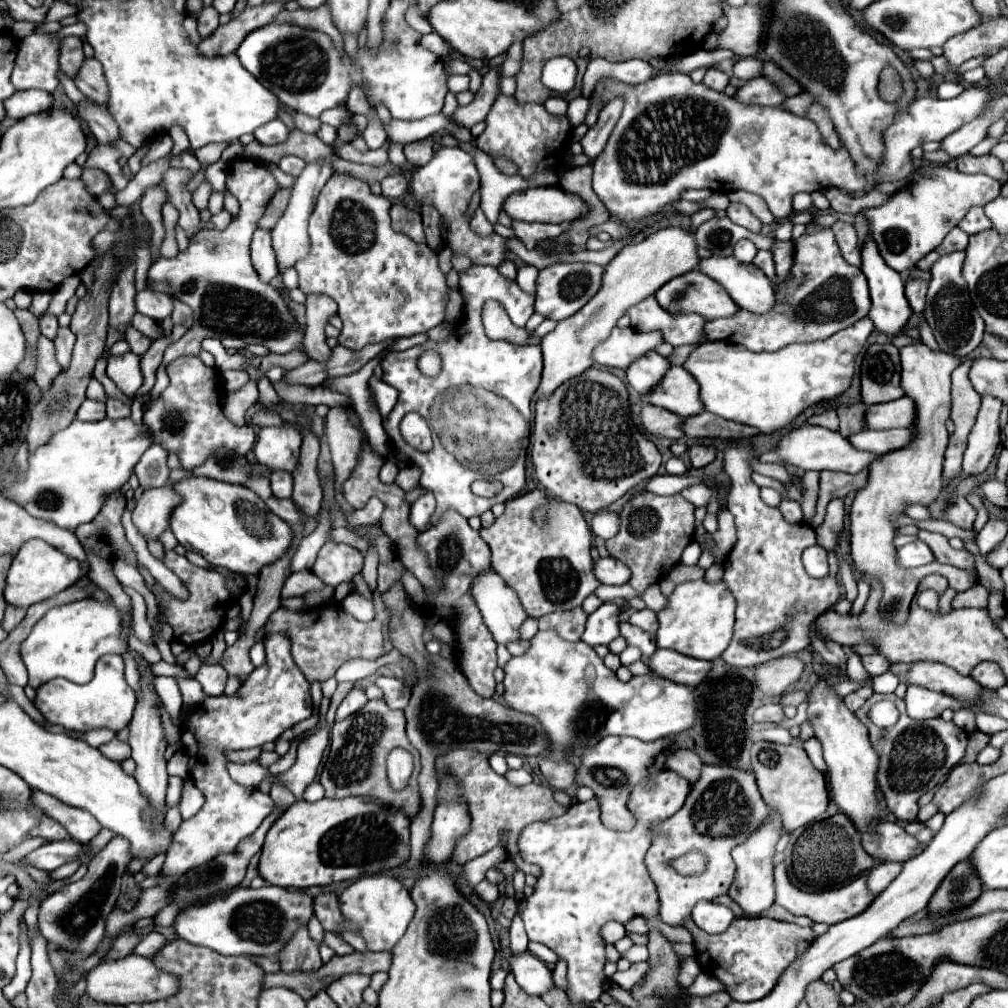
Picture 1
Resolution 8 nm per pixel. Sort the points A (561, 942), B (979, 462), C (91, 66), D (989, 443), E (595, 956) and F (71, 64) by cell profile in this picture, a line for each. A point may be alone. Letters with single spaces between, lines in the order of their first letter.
A E
B D
C
F

